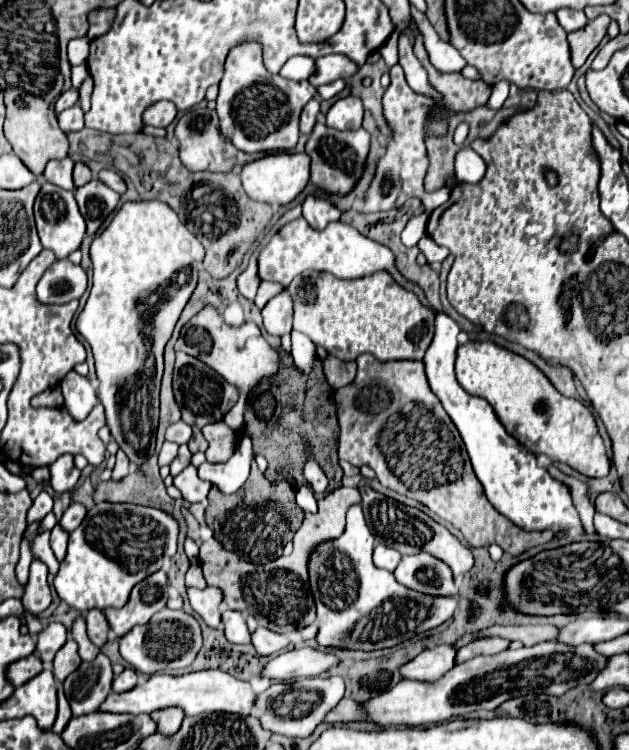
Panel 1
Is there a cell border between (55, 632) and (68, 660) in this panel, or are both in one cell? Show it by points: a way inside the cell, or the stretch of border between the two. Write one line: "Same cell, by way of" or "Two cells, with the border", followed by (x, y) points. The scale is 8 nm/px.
Two cells, with the border (51, 666), (53, 664), (53, 660), (56, 656), (56, 653), (60, 650), (60, 647), (63, 647), (64, 643), (66, 643), (68, 634)

